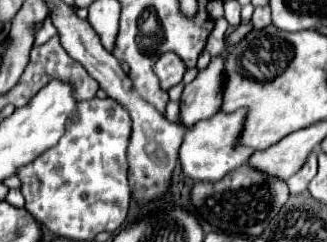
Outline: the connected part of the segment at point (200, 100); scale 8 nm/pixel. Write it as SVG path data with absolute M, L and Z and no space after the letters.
M223 56L209 62L197 78L183 88L179 100L179 122L191 128L199 120L207 120L219 112L221 106L221 86L223 86Z

